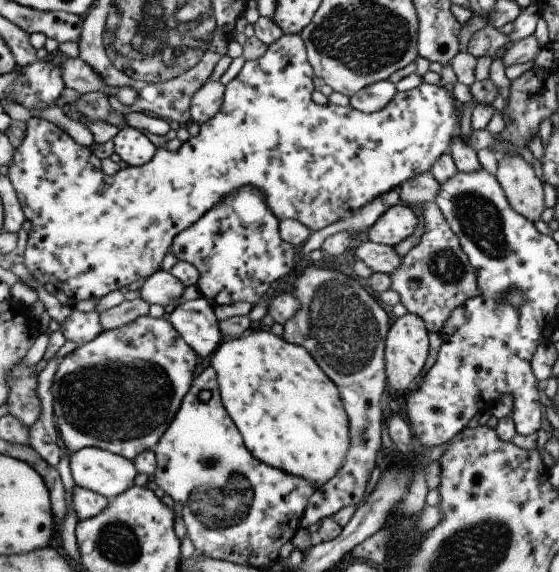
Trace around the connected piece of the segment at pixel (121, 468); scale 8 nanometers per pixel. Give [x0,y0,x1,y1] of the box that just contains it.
[70,447,138,500]

